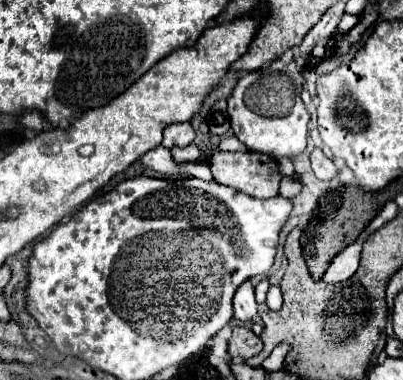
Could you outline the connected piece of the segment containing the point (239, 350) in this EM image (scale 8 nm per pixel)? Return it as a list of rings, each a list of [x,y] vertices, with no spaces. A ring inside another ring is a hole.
[[[234,327],[232,337],[228,339],[228,355],[234,361],[246,361],[262,351],[262,339],[246,327]]]

